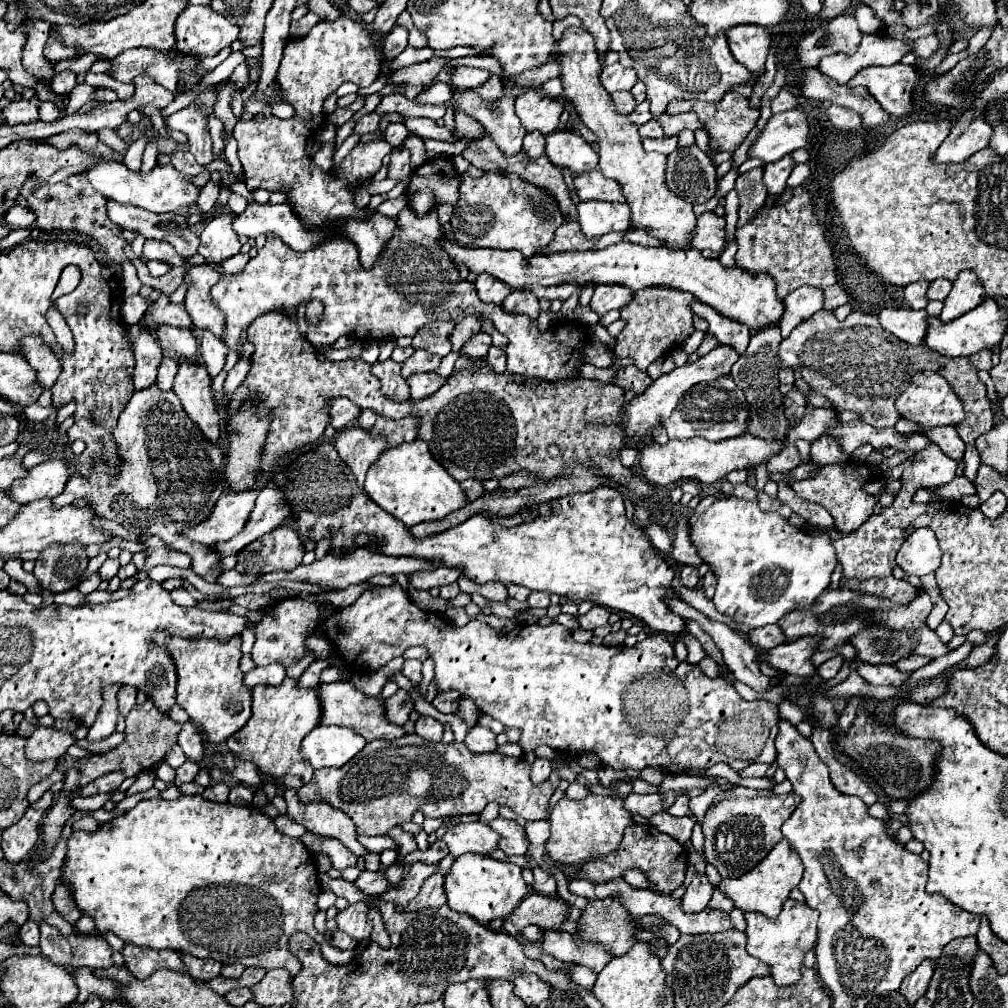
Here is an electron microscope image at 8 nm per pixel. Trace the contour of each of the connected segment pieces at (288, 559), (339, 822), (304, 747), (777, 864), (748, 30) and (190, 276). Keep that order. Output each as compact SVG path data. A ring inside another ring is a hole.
M281 525L267 537L259 537L243 551L237 553L235 569L239 573L269 573L269 571L291 571L301 563L305 549L297 531L289 525Z
M311 803L299 809L287 809L287 811L293 821L305 825L309 831L339 839L359 859L365 859L369 855L369 851L357 841L357 829L353 821L345 813L339 813L339 809L331 809L325 803Z
M315 727L301 741L301 755L313 769L343 767L355 753L363 749L367 741L347 727ZM321 755L333 755L333 761L321 761Z
M779 841L759 865L755 865L751 871L743 873L737 879L723 877L715 885L715 889L725 893L737 909L741 909L741 911L759 911L759 913L773 919L775 915L779 915L785 899L789 897L789 891L799 885L801 873L803 873L803 865L801 865L799 857L795 857L791 853L791 847L787 845L787 841Z
M739 25L735 29L729 29L725 35L729 39L733 57L759 77L765 71L765 59L771 47L771 35L767 29L757 25Z
M195 265L185 269L183 281L189 285L185 297L185 309L199 329L211 329L215 337L223 333L223 315L211 303L209 291L219 281L219 273L211 265Z

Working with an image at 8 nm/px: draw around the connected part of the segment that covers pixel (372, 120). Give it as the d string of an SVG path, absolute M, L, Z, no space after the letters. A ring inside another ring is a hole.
M377 113L363 115L363 117L357 121L357 125L355 125L353 133L355 133L355 135L365 135L365 133L375 131L375 129L379 127L379 119L381 119L381 115L377 115Z

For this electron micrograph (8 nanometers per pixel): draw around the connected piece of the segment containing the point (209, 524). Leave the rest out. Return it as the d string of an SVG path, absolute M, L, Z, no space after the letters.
M257 491L247 493L223 493L215 503L211 515L195 527L183 529L183 535L191 541L213 545L215 541L227 541L239 529L243 529L253 505L257 499Z

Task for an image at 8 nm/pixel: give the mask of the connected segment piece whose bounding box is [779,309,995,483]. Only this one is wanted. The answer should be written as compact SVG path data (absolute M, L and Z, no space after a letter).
M853 309L845 321L837 321L833 313L821 311L799 323L791 335L781 341L779 359L781 367L799 369L803 379L833 403L835 411L853 411L859 415L859 421L881 429L893 427L901 419L895 407L899 385L909 385L911 377L925 369L945 375L965 405L965 419L955 429L966 444L963 475L972 483L975 480L981 459L972 443L995 427L995 415L985 397L985 385L977 379L977 369L971 367L967 359L949 359L925 345L911 347L887 333L877 313L863 313L857 309Z

